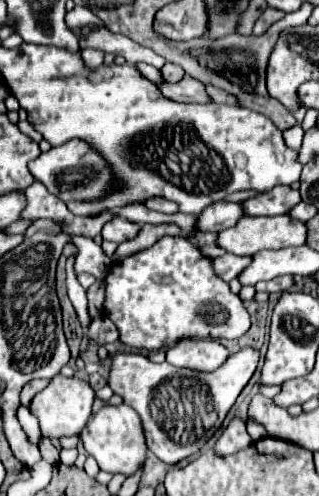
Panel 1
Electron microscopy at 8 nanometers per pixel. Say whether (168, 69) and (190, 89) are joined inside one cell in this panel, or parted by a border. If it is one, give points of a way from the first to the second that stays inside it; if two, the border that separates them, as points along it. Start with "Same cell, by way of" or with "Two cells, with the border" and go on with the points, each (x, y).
Two cells, with the border (164, 80), (171, 83), (179, 82), (185, 75)

